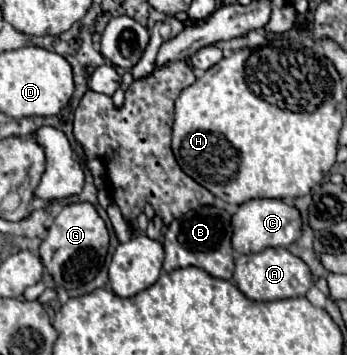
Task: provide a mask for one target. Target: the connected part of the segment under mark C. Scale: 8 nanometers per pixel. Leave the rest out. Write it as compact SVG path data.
M248 200L232 216L232 248L236 254L254 254L272 246L290 246L300 236L300 214L284 200Z

